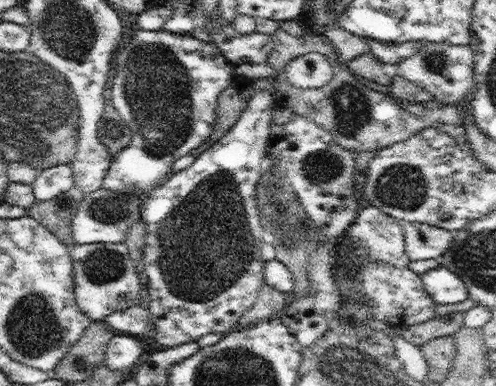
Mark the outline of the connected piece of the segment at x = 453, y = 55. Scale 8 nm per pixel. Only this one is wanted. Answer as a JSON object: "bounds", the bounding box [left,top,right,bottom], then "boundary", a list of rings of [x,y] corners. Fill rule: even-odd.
{"bounds":[392,41,474,104],"boundary":[[[422,41],[423,46],[416,55],[411,55],[408,59],[402,60],[392,68],[399,76],[416,85],[423,87],[433,95],[434,104],[461,103],[462,100],[469,97],[474,90],[474,51],[467,45],[452,45],[451,43],[434,43]]]}

